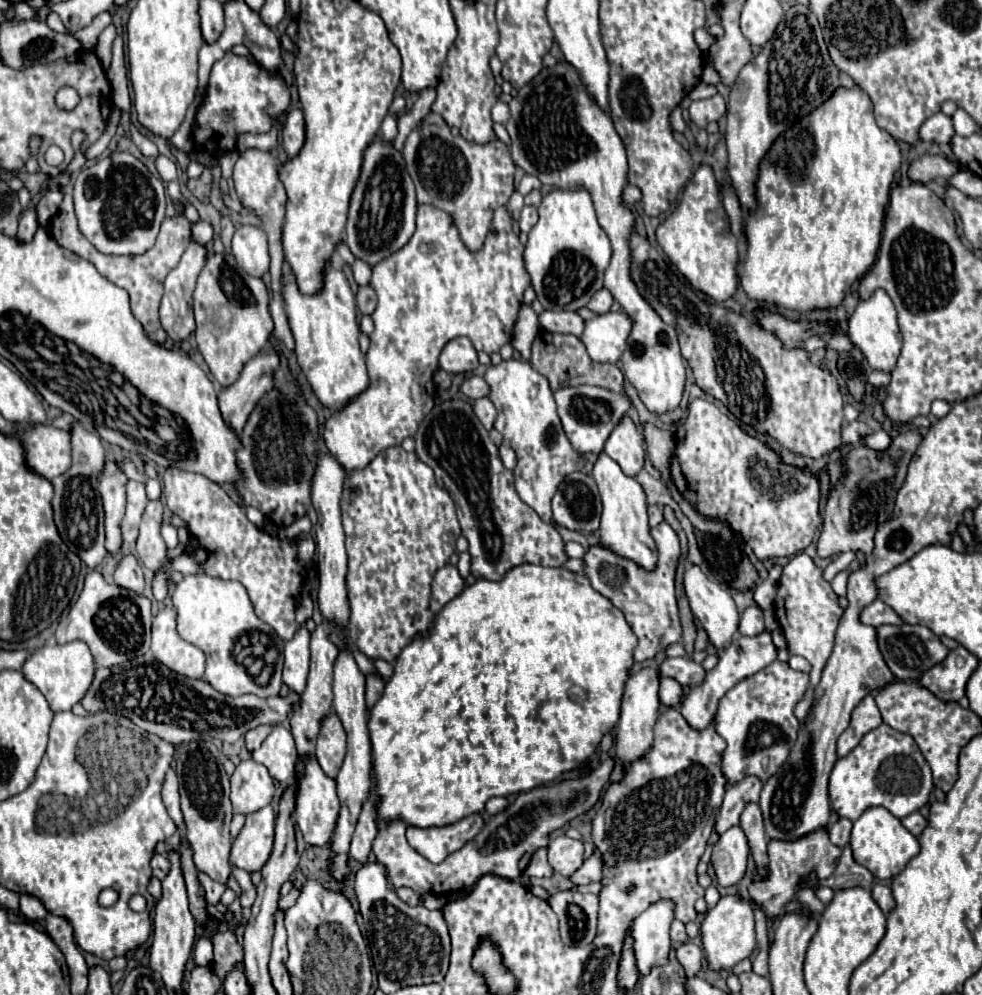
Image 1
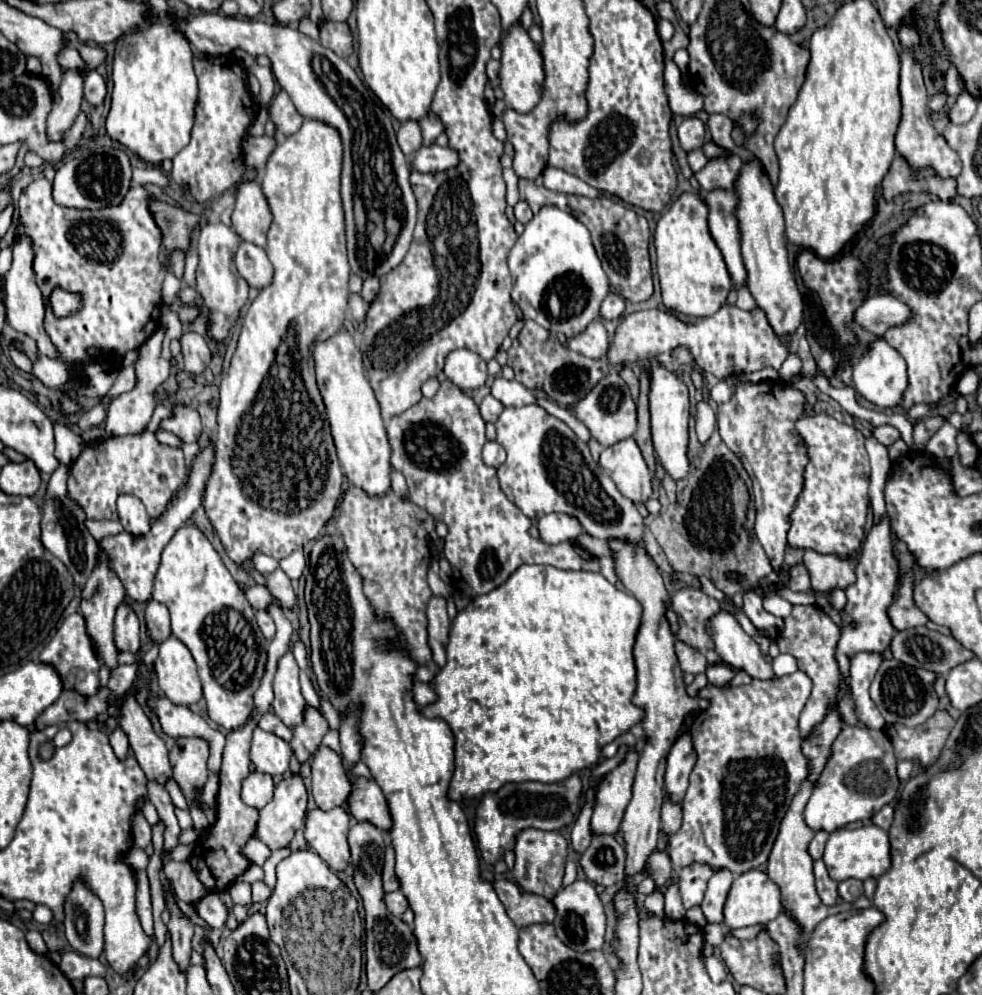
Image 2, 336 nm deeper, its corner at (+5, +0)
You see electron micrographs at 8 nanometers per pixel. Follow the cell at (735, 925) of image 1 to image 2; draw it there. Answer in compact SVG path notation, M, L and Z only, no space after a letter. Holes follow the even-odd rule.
M762 870L740 874L728 894L724 906L724 924L732 930L762 924L766 926L782 910L782 894L778 884Z

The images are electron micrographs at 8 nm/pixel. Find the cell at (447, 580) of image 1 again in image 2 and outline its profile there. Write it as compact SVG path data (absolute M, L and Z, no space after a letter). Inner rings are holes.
M434 596L428 602L428 646L438 668L446 664L446 642L450 634L450 618L446 614L446 600Z

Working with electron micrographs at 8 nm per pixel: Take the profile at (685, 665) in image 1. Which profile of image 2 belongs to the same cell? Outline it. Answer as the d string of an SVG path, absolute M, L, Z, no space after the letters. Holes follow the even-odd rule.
M800 670L774 680L752 680L748 686L706 686L700 690L698 696L708 698L710 706L700 712L688 728L698 758L690 772L688 792L682 800L682 826L678 832L666 834L666 852L674 870L698 862L710 866L714 872L730 870L740 876L768 860L782 818L786 816L794 794L810 776L810 762L802 754L802 738L798 732L798 716L810 696L810 690L810 678Z

